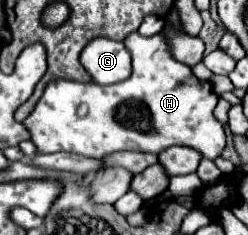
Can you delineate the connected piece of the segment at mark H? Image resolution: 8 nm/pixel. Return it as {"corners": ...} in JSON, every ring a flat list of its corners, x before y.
{"corners":[[131,33,123,43,133,59,133,73,129,75,129,79,107,87,99,87,95,83,55,79,45,87,43,97,33,107,31,115,23,121,23,125,27,125,29,129,31,141,37,147,37,153,73,151,85,157,107,157,117,151,143,151,159,155,171,145,185,145,201,151,207,159,219,157,225,147,225,131,213,115,217,95,213,91,211,81,197,79,191,67,175,61,171,57,171,49,163,33,157,33,153,37]]}

